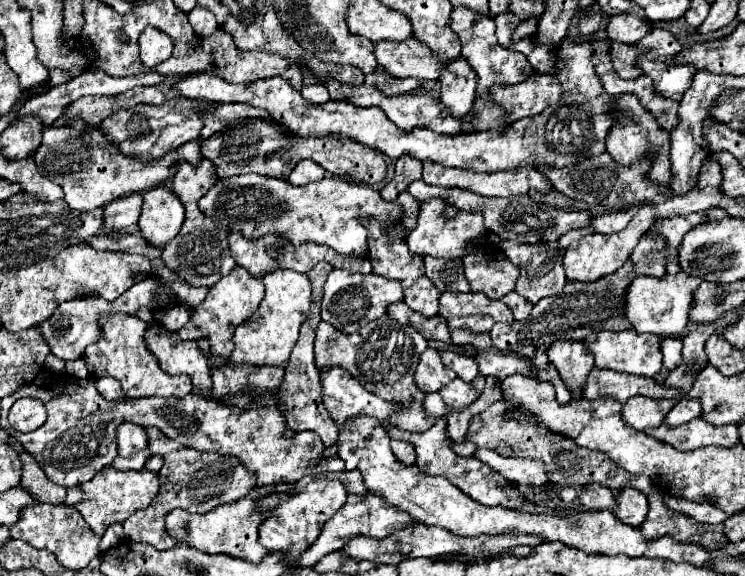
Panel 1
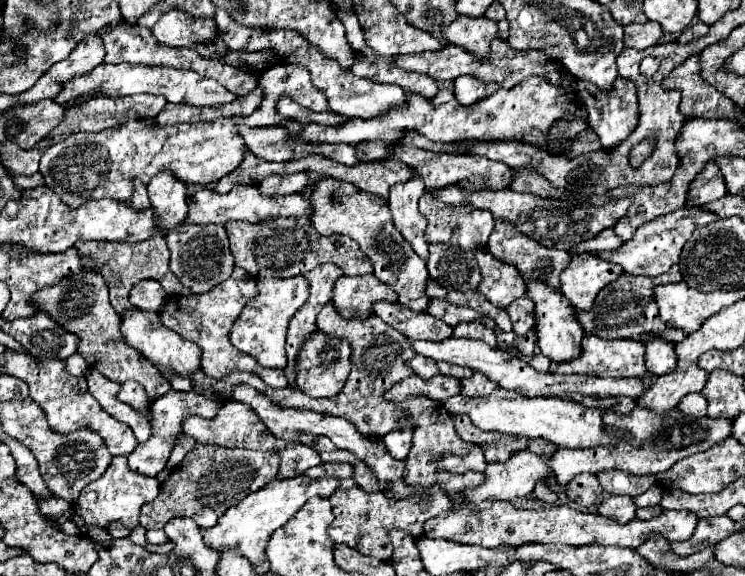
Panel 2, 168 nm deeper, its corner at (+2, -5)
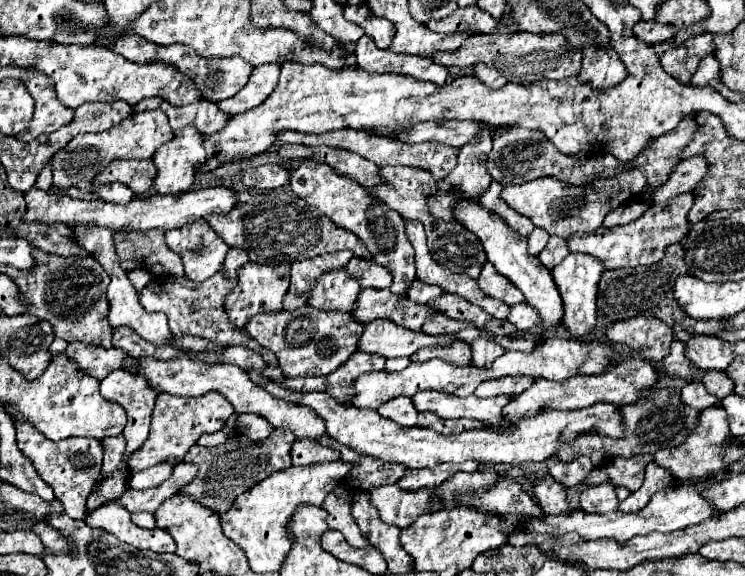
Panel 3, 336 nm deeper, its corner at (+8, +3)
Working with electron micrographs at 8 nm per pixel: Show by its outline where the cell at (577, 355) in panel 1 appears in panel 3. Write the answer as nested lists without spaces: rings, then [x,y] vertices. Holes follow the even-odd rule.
[[[456,204],[456,216],[470,232],[474,232],[480,238],[484,252],[488,256],[488,262],[492,262],[494,268],[502,276],[506,276],[512,284],[516,284],[520,288],[520,292],[524,294],[526,302],[538,310],[542,328],[554,330],[556,326],[560,326],[562,318],[564,318],[564,304],[562,304],[560,292],[552,280],[550,270],[546,270],[536,256],[528,254],[528,240],[524,236],[516,234],[512,228],[508,228],[504,224],[504,220],[500,216],[484,210],[480,204]]]

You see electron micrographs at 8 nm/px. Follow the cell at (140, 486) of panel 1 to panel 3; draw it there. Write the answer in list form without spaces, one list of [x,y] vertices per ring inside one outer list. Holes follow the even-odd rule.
[[[112,436],[108,440],[100,440],[102,446],[104,446],[104,464],[102,464],[102,470],[100,470],[100,478],[94,486],[94,490],[102,484],[104,478],[108,478],[114,470],[118,470],[118,466],[122,464],[122,458],[124,458],[124,436]]]

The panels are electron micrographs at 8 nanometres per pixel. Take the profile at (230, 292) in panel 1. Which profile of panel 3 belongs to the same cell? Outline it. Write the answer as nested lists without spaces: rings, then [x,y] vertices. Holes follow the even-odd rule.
[[[230,248],[226,260],[224,260],[224,268],[220,272],[216,272],[216,276],[196,284],[188,278],[176,278],[176,276],[156,276],[148,288],[144,288],[144,292],[140,292],[140,304],[148,310],[148,312],[162,312],[168,316],[168,326],[172,330],[172,334],[176,336],[198,336],[198,338],[206,338],[212,340],[214,344],[220,346],[248,346],[252,350],[258,350],[262,354],[262,358],[268,362],[268,366],[278,366],[278,360],[272,352],[264,350],[260,344],[256,344],[256,340],[248,338],[244,332],[240,332],[238,328],[234,328],[228,322],[228,316],[224,312],[224,298],[228,296],[228,292],[232,292],[238,286],[238,270],[248,262],[248,254],[242,248]]]

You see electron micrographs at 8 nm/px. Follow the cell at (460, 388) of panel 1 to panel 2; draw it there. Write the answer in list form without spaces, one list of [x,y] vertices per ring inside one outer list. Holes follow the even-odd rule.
[[[474,372],[472,378],[462,380],[462,396],[470,396],[470,398],[484,398],[496,388],[500,386],[494,384],[488,376],[482,376],[482,372]]]

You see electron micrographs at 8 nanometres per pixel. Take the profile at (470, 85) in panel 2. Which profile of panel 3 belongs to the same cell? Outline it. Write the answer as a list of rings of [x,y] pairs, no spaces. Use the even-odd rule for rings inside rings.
[[[476,64],[472,76],[478,78],[478,80],[480,80],[482,84],[486,84],[488,88],[502,88],[502,86],[508,82],[502,74],[498,74],[494,68],[490,68],[490,66],[486,66],[486,64]]]

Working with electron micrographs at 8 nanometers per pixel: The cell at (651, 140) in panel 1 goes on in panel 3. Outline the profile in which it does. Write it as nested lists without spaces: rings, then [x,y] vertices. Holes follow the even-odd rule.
[[[588,48],[588,52],[582,52],[582,68],[578,72],[578,82],[598,90],[606,90],[620,84],[626,76],[626,66],[612,48],[604,48],[604,52]]]

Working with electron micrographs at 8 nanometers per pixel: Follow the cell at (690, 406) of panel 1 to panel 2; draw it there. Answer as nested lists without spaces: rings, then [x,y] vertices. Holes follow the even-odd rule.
[[[702,394],[684,396],[680,400],[678,408],[682,408],[682,412],[690,414],[690,416],[706,416],[706,398]]]

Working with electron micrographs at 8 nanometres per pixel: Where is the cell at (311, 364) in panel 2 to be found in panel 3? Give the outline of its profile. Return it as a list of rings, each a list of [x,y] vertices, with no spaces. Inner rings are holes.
[[[302,308],[300,312],[278,312],[256,316],[248,322],[248,334],[264,348],[278,356],[280,368],[286,378],[328,376],[340,368],[348,356],[356,350],[362,336],[362,326],[346,312],[324,312],[316,308]],[[298,330],[304,330],[304,342],[300,342]]]

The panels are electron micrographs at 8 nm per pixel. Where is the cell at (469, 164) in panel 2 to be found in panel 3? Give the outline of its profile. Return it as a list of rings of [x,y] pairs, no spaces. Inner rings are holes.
[[[342,128],[336,132],[324,132],[324,136],[300,136],[300,132],[284,132],[280,140],[270,148],[270,152],[276,152],[282,144],[306,144],[306,146],[334,146],[334,148],[346,148],[350,152],[356,152],[368,160],[372,160],[376,166],[414,166],[428,170],[436,180],[442,180],[456,168],[456,158],[458,158],[458,148],[452,146],[440,146],[440,144],[408,144],[400,142],[390,136],[380,136],[380,134],[368,134],[364,130],[352,130],[352,128]]]

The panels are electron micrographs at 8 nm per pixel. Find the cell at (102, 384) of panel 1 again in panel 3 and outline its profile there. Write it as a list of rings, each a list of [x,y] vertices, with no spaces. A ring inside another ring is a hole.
[[[274,430],[272,436],[264,442],[252,442],[246,436],[230,436],[224,444],[220,444],[216,448],[204,448],[204,446],[194,444],[188,450],[188,454],[184,456],[184,460],[196,464],[198,474],[192,482],[182,486],[178,490],[178,494],[190,496],[196,502],[200,500],[202,506],[214,510],[216,514],[224,514],[232,506],[232,500],[236,496],[240,496],[248,488],[252,488],[254,484],[258,484],[272,472],[292,466],[292,462],[290,462],[292,444],[294,444],[292,432],[280,432],[280,430]]]

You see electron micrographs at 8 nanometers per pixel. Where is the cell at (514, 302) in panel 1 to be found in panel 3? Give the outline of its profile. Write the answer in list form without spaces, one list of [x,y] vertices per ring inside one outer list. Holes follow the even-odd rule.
[[[520,302],[520,304],[510,306],[508,322],[512,322],[518,330],[530,330],[532,326],[538,324],[538,312],[534,308],[530,308],[530,304]]]

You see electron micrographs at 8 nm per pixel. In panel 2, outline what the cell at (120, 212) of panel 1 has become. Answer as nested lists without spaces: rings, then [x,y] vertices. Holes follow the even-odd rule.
[[[138,180],[138,184],[134,184],[134,196],[130,200],[130,204],[136,208],[136,210],[146,210],[150,206],[150,198],[148,198],[148,190],[146,186]]]

